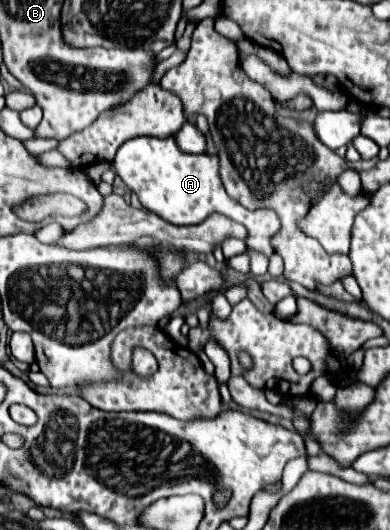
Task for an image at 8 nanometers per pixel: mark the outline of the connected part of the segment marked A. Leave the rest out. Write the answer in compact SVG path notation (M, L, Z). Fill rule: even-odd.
M139 136L133 140L127 140L121 144L121 148L115 154L115 170L121 176L121 180L137 194L143 208L149 212L161 216L163 220L169 220L171 224L187 226L187 224L199 224L205 220L211 212L221 212L229 216L235 222L241 222L247 232L247 248L255 252L273 254L273 248L269 244L271 236L279 230L279 218L271 210L247 210L241 204L237 204L229 194L225 192L221 184L221 176L217 172L217 156L207 154L185 154L177 148L175 136L171 138L155 138L155 136Z

